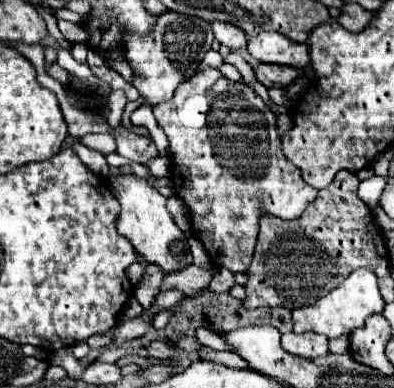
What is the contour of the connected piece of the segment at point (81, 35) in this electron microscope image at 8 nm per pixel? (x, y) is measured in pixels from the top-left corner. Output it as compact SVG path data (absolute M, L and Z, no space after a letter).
M63 19L57 20L58 28L64 38L73 44L86 43L87 33L81 24L72 23Z

